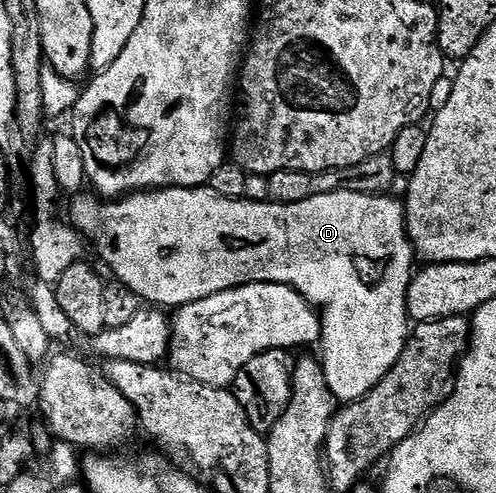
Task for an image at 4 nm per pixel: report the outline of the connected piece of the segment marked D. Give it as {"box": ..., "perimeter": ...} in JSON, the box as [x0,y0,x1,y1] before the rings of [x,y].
{"box":[70,186,417,404],"perimeter":[[[167,186],[164,190],[148,190],[120,197],[118,200],[104,200],[91,192],[83,192],[72,197],[70,221],[84,239],[95,241],[103,262],[112,270],[118,281],[124,282],[144,303],[154,304],[159,308],[178,308],[193,300],[205,300],[205,296],[213,296],[217,292],[225,292],[229,288],[244,286],[250,282],[280,282],[292,286],[298,294],[305,296],[307,302],[321,311],[323,333],[321,335],[321,361],[325,380],[329,380],[329,388],[333,392],[336,403],[346,404],[364,398],[372,388],[382,380],[385,372],[397,364],[401,352],[407,343],[409,319],[407,316],[407,289],[411,283],[411,275],[417,266],[417,255],[411,246],[411,237],[407,234],[407,212],[402,201],[391,198],[387,194],[362,194],[350,188],[334,190],[321,196],[313,196],[300,202],[253,202],[241,198],[226,198],[207,186]]]}

